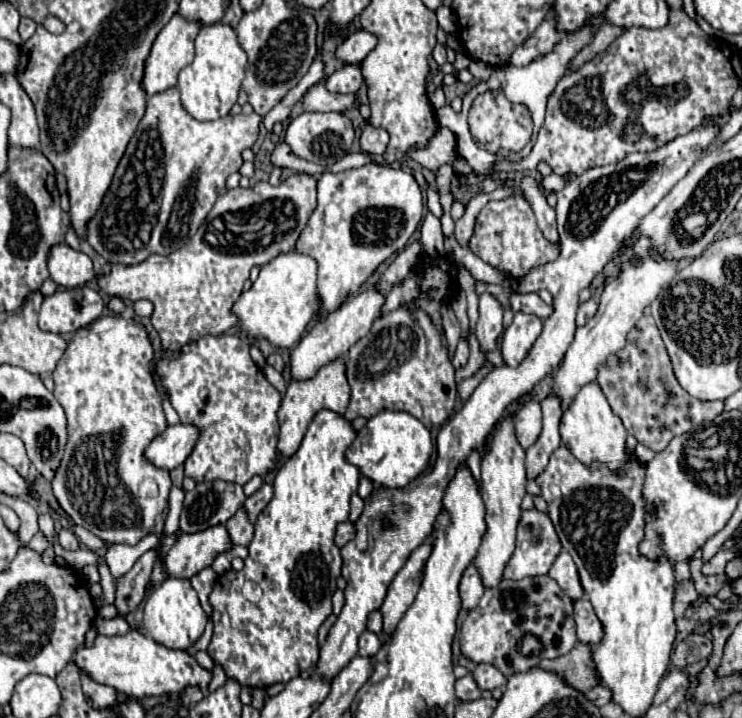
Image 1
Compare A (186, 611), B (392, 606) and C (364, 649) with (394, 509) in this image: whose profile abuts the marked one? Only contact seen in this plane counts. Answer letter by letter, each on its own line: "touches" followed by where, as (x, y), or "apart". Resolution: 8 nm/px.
A: apart
B: touches (399, 570)
C: touches (358, 642)

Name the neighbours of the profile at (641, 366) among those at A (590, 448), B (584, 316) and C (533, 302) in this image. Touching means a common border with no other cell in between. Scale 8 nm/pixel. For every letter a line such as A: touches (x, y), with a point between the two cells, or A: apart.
A: touches (611, 407)
B: apart
C: apart

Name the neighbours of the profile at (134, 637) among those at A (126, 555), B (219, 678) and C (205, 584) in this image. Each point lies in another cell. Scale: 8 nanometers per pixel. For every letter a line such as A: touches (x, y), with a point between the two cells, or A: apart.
A: apart
B: touches (209, 681)
C: apart

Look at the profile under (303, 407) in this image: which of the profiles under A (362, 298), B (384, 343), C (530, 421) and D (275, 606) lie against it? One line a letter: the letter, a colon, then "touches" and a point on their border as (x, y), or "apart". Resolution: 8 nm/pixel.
A: touches (317, 369)
B: touches (348, 383)
C: apart
D: touches (309, 425)

